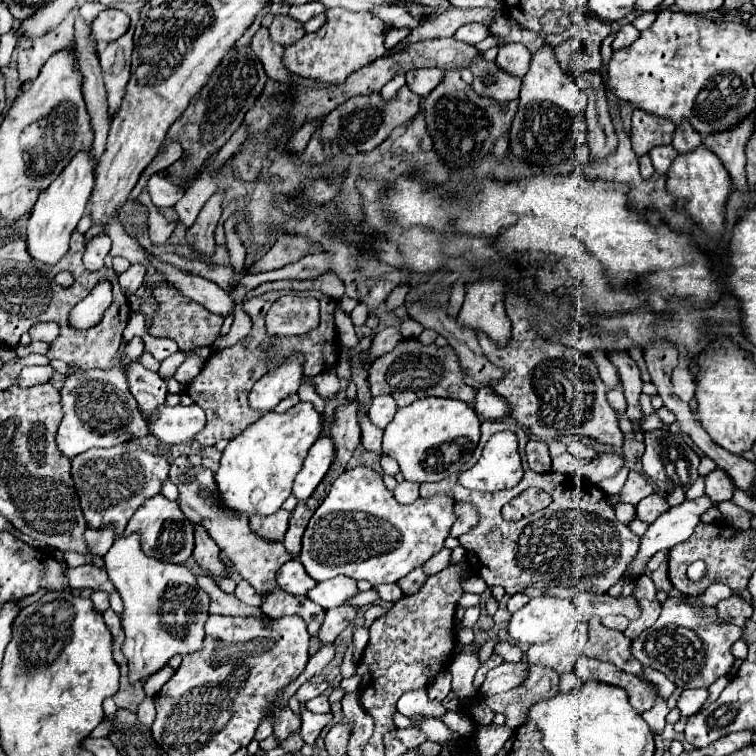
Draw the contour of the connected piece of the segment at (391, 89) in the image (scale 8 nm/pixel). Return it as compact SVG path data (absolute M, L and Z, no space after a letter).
M398 74L391 81L389 81L381 90L381 96L383 100L393 100L393 96L397 94L397 91L406 84L405 74Z

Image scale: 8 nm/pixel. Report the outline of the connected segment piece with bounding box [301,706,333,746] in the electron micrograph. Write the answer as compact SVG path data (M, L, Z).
M301 706L301 736L303 736L303 742L307 744L315 744L315 740L319 738L321 730L331 722L333 714L311 714L305 706Z

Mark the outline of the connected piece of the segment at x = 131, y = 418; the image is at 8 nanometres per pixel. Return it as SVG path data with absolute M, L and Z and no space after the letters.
M119 368L77 372L65 378L61 388L63 420L57 430L57 448L63 456L75 458L91 448L109 448L147 436L147 422L129 392L127 378Z

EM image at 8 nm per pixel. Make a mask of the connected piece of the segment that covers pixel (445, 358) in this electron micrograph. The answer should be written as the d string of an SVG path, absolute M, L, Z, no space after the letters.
M407 338L401 340L391 352L379 356L373 360L371 370L369 370L369 384L371 384L371 392L373 396L379 394L391 394L397 400L397 406L407 406L413 400L419 398L427 398L427 396L449 396L449 386L457 384L461 386L457 396L449 396L455 400L463 400L465 404L473 404L473 396L477 394L475 388L465 384L467 372L461 368L461 362L457 360L457 354L453 352L451 346L439 348L437 344L421 344L417 338Z

